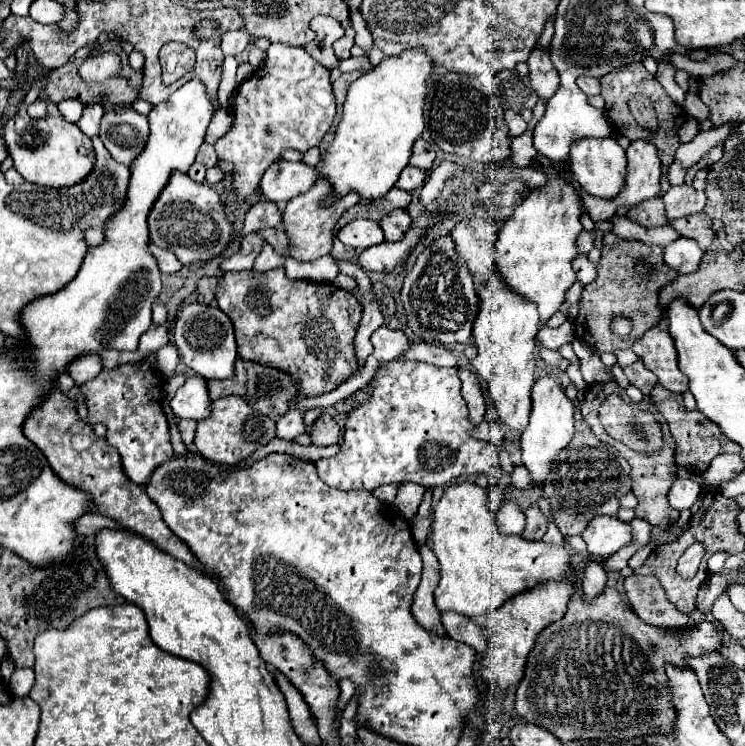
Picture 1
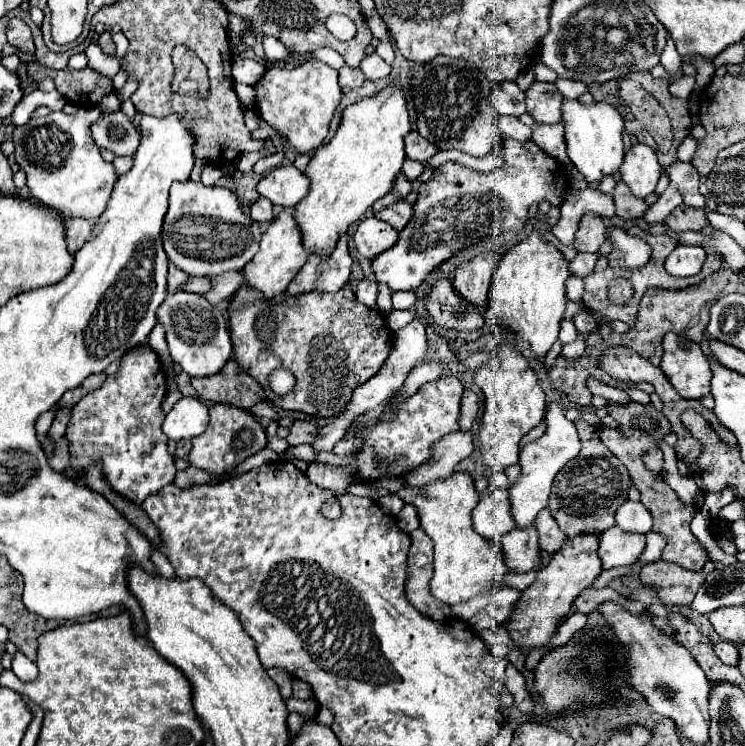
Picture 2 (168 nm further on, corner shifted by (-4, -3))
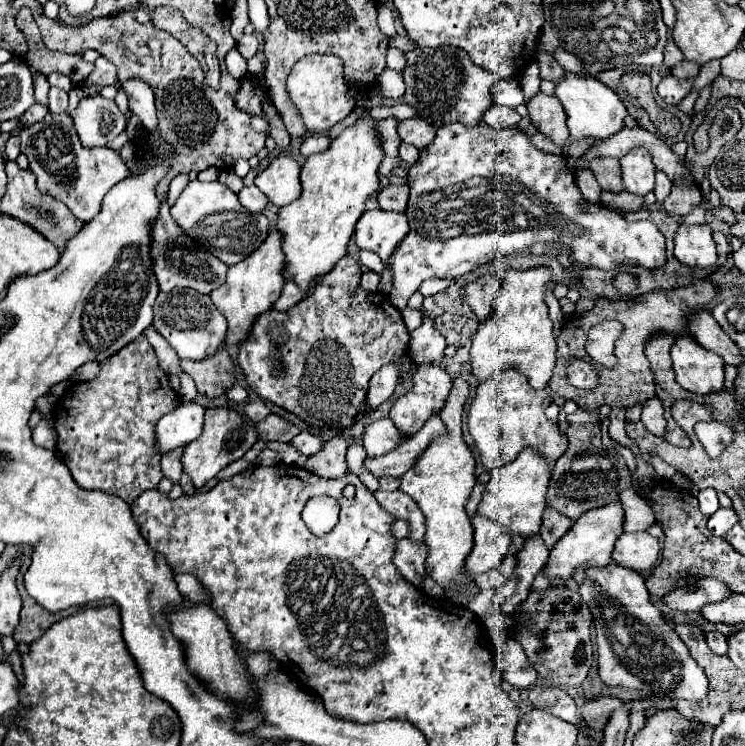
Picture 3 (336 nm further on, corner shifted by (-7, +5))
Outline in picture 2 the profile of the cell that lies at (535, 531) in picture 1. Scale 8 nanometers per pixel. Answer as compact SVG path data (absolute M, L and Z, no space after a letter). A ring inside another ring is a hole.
M543 509L543 513L539 513L539 517L535 519L535 527L539 531L539 547L545 553L555 553L567 541L567 535L559 529L559 525L553 521L553 517L551 517L551 513L547 513L547 509Z

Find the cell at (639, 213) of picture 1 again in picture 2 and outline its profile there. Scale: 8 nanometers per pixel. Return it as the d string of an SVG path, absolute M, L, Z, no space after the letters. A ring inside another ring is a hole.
M617 181L611 197L615 201L615 213L623 221L641 219L643 213L645 213L645 209L647 209L645 201L637 199L633 193L629 193L629 189L627 189L627 185L623 181Z

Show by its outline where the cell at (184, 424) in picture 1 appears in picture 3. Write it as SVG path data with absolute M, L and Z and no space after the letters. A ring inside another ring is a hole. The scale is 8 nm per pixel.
M184 447L182 449L174 449L174 453L166 453L166 457L162 457L162 471L168 479L172 479L174 483L180 481L180 475L182 475L182 453L184 453Z

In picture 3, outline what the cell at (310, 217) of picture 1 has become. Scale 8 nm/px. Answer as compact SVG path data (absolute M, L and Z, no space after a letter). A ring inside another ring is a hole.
M274 229L268 233L266 241L244 261L232 265L228 269L228 279L222 287L214 289L210 293L212 303L222 311L222 315L228 319L228 337L226 337L226 347L230 345L240 345L242 341L246 341L248 331L252 329L254 319L268 311L276 299L282 293L284 287L284 265L286 265L286 255L282 251L282 231Z

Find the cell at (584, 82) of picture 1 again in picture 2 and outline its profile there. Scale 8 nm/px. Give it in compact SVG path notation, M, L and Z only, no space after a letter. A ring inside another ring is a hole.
M557 79L555 85L557 85L557 89L559 89L559 93L561 93L563 97L571 97L571 99L577 99L577 97L581 97L581 95L587 91L587 85L581 83L581 81Z

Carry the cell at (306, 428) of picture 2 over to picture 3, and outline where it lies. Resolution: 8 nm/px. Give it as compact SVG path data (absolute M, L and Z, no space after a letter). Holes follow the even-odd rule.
M268 415L264 421L256 423L256 429L260 433L260 437L266 437L268 441L292 441L298 433L300 433L300 427L290 423L288 419L280 417L280 415Z

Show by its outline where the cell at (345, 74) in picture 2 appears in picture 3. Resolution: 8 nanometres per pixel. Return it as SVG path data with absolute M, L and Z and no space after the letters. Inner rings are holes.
M384 69L382 75L378 75L378 93L384 97L390 97L394 101L400 101L404 95L404 79L400 73L394 73L390 69Z

